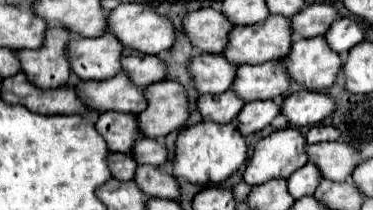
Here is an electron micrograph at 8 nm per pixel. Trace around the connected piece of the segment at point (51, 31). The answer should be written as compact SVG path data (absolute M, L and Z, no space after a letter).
M49 26L45 30L45 44L37 50L17 50L21 70L37 88L49 90L69 82L71 68L65 56L65 48L71 34L61 26Z

